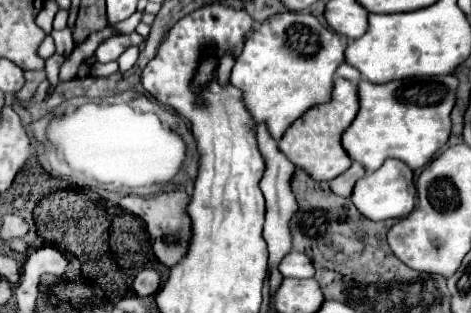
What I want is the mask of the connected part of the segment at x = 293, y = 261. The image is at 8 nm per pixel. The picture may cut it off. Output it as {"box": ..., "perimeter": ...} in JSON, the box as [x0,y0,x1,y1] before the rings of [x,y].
{"box":[277,250,315,278],"perimeter":[[[291,250],[283,262],[279,262],[277,270],[285,276],[285,278],[311,278],[315,274],[313,266],[311,266],[311,260],[301,254],[301,252],[295,252]]]}

